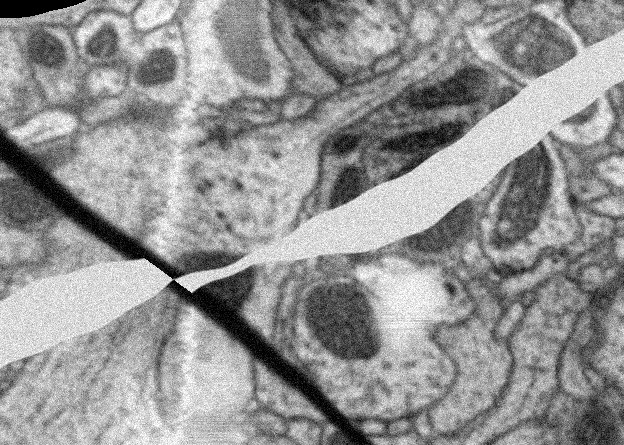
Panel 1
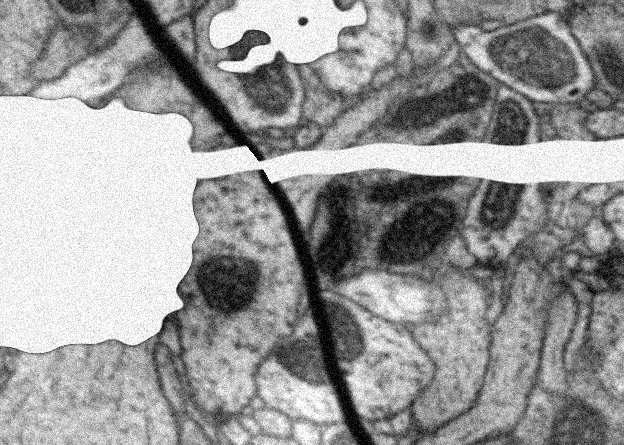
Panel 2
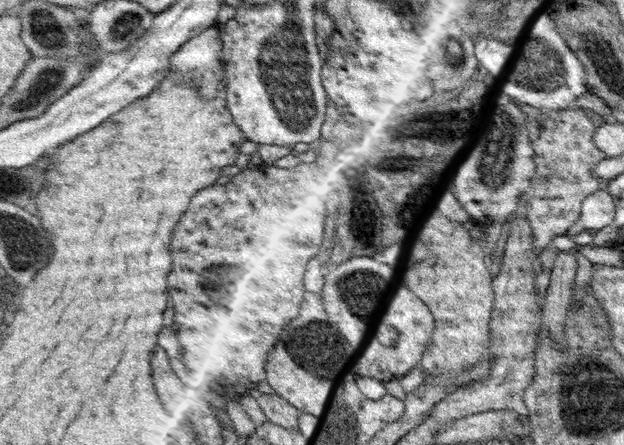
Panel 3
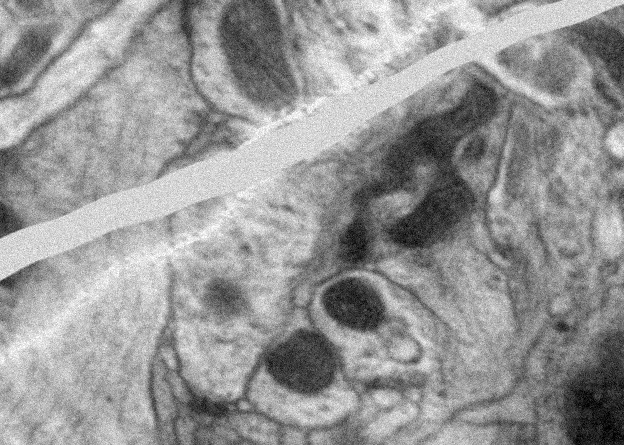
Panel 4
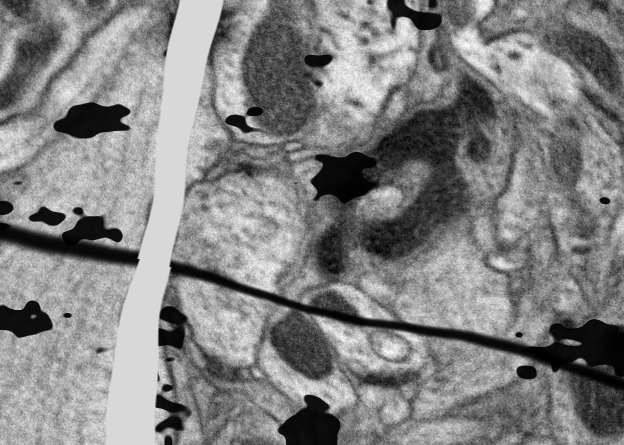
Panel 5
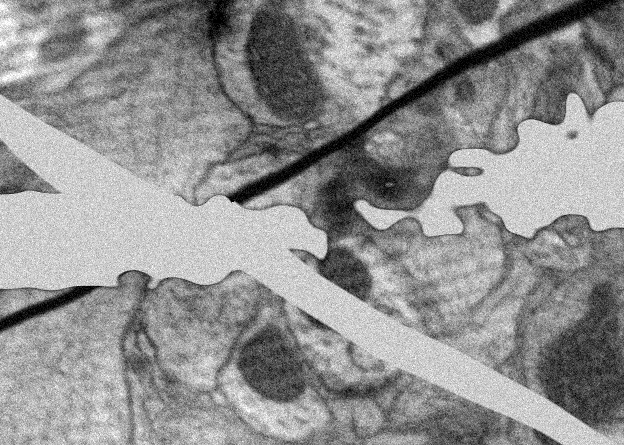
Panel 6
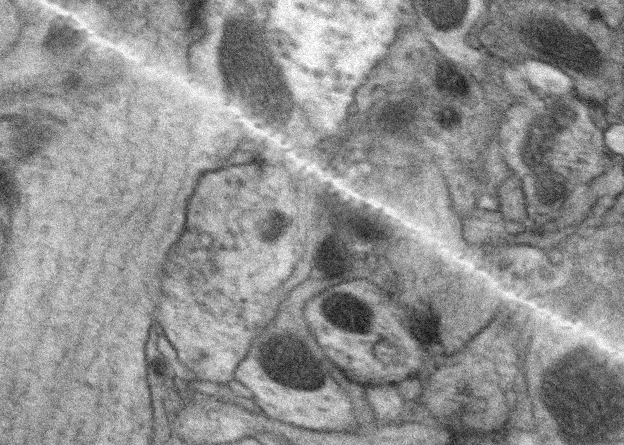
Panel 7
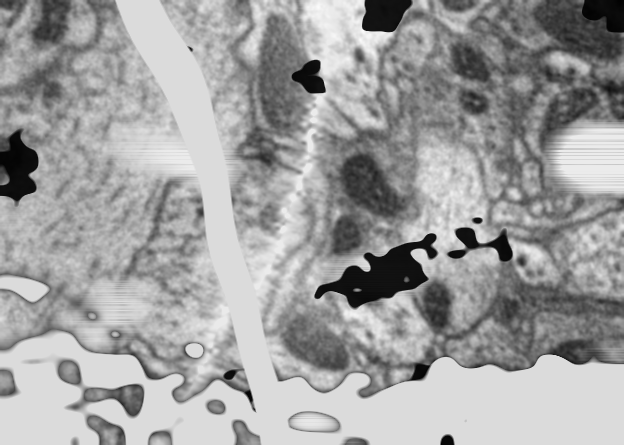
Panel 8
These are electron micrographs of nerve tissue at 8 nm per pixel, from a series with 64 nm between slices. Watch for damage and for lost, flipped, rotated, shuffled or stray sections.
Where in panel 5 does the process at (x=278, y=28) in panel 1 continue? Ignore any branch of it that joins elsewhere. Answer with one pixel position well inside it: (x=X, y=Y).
(x=324, y=135)

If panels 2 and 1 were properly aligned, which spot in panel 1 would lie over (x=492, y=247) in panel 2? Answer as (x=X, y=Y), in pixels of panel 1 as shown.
(x=509, y=249)

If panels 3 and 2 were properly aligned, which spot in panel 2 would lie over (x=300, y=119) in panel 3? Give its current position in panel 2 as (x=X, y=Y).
(x=273, y=102)

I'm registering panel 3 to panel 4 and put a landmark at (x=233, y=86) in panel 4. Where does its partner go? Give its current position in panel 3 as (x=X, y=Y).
(x=266, y=116)

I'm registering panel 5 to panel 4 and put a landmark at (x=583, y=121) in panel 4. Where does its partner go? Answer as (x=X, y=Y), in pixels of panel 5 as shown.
(x=595, y=139)

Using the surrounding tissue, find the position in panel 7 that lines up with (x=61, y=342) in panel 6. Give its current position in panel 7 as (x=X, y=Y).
(x=89, y=349)

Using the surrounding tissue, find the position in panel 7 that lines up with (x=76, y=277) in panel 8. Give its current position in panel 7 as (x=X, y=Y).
(x=110, y=268)

